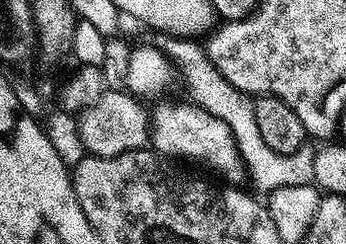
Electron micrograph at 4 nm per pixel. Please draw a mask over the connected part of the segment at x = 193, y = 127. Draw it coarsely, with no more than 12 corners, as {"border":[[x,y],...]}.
{"border":[[203,106],[151,109],[151,145],[246,180],[231,127]]}

